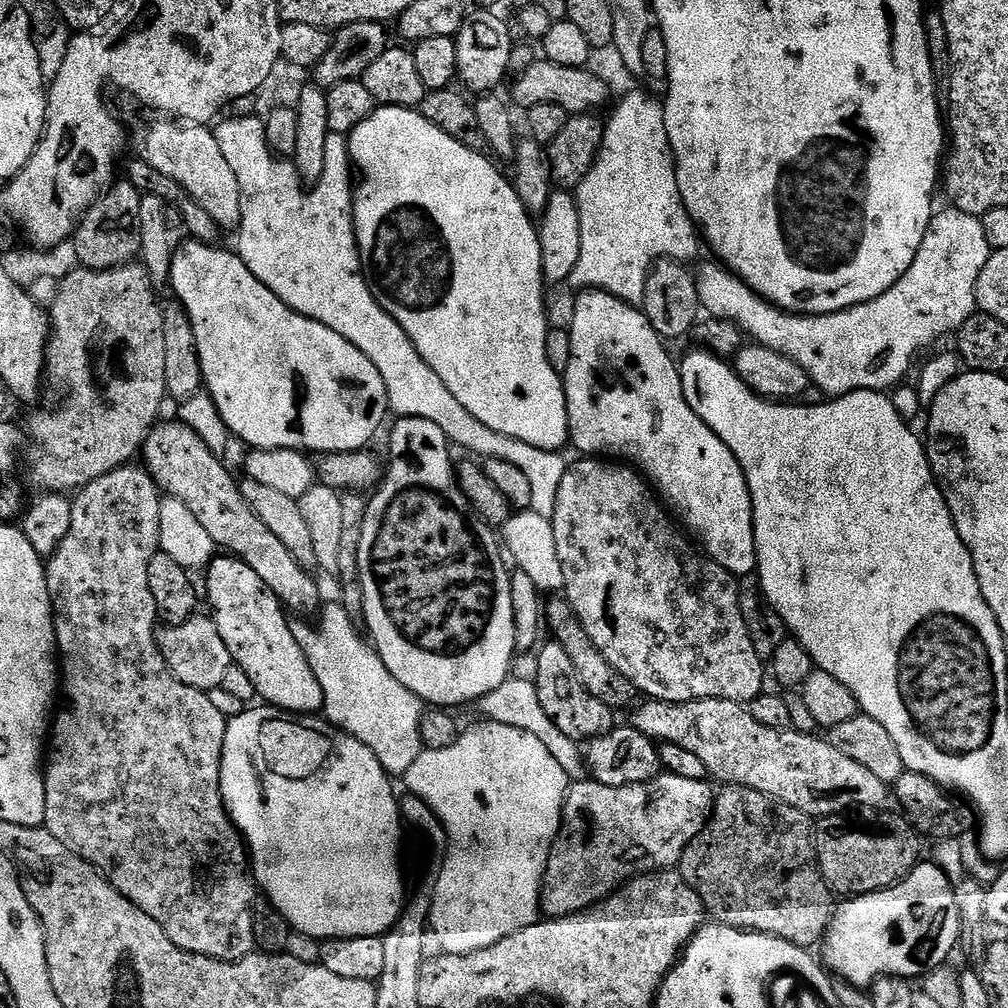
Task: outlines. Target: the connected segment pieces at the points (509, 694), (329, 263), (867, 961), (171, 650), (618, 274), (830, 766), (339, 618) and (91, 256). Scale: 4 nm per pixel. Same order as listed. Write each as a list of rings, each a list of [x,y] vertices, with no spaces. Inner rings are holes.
[[[510,678],[506,682],[502,682],[502,686],[498,686],[498,690],[490,690],[490,694],[486,694],[480,699],[478,708],[484,715],[481,717],[485,721],[502,726],[514,726],[518,730],[526,730],[530,734],[534,734],[534,738],[538,738],[538,742],[542,742],[542,746],[546,746],[546,750],[550,750],[550,754],[554,754],[558,766],[562,766],[562,770],[566,770],[569,781],[580,782],[585,779],[586,760],[582,755],[581,745],[577,741],[566,738],[566,734],[562,734],[562,730],[558,730],[558,726],[554,726],[554,722],[550,722],[546,710],[542,710],[542,702],[538,702],[538,690],[531,679]]]
[[[255,115],[238,117],[238,118],[228,118],[228,121],[221,126],[220,129],[215,129],[214,135],[217,143],[220,144],[222,150],[224,151],[224,157],[230,162],[230,170],[234,170],[234,174],[238,178],[238,186],[240,187],[240,194],[238,197],[238,203],[240,203],[240,228],[244,232],[256,232],[256,252],[260,255],[260,264],[264,267],[264,270],[272,270],[276,264],[276,272],[274,274],[268,274],[268,284],[272,284],[272,292],[279,298],[285,306],[289,308],[291,304],[296,304],[296,312],[303,313],[308,308],[314,310],[314,314],[320,315],[320,324],[324,319],[328,319],[332,324],[332,328],[340,328],[340,334],[342,334],[347,340],[352,343],[352,345],[358,349],[358,351],[365,356],[367,360],[376,369],[378,374],[384,380],[384,388],[388,392],[388,399],[386,401],[387,407],[392,408],[397,413],[397,417],[403,418],[405,416],[417,416],[418,418],[426,418],[430,422],[434,422],[434,426],[438,426],[442,430],[442,434],[447,440],[449,440],[453,445],[456,444],[460,448],[465,448],[465,453],[471,454],[473,457],[481,458],[480,456],[493,456],[491,459],[496,462],[503,462],[506,464],[514,465],[518,470],[522,470],[522,474],[528,480],[528,488],[530,489],[530,508],[531,511],[542,514],[542,518],[547,520],[552,519],[554,514],[554,502],[558,500],[558,486],[562,486],[562,478],[566,474],[566,470],[570,466],[570,460],[567,460],[563,455],[565,454],[560,450],[549,450],[546,448],[535,448],[530,446],[526,442],[522,442],[518,438],[510,438],[506,434],[498,434],[494,430],[490,430],[482,422],[478,422],[478,418],[474,418],[468,413],[464,407],[459,404],[454,398],[454,394],[450,394],[450,390],[446,390],[446,386],[438,378],[430,366],[425,360],[421,358],[418,354],[418,350],[410,342],[410,338],[402,330],[402,326],[398,326],[398,322],[392,316],[384,316],[379,318],[380,320],[352,320],[356,316],[356,312],[360,312],[363,308],[373,307],[376,304],[376,299],[372,293],[369,281],[366,279],[361,267],[360,267],[360,253],[356,251],[356,234],[352,227],[352,214],[354,211],[354,169],[352,167],[352,161],[348,157],[348,145],[346,143],[345,137],[340,134],[333,135],[326,142],[326,154],[324,155],[324,175],[319,177],[318,183],[322,186],[322,191],[316,192],[316,196],[304,196],[300,193],[300,187],[305,183],[302,179],[300,173],[297,171],[295,163],[291,159],[281,158],[273,149],[270,147],[269,141],[266,139],[266,128],[263,123],[260,124],[256,121],[257,117]]]
[[[921,862],[904,877],[900,883],[895,884],[893,888],[884,888],[881,892],[871,892],[865,896],[853,896],[843,901],[844,908],[837,907],[832,914],[832,920],[828,923],[828,931],[825,932],[822,941],[822,949],[824,948],[824,956],[822,955],[822,963],[829,973],[835,974],[839,979],[845,980],[847,984],[853,984],[855,988],[867,989],[876,983],[881,976],[895,976],[897,978],[923,978],[936,968],[941,967],[945,963],[944,960],[950,957],[956,951],[956,943],[960,940],[960,915],[956,909],[954,902],[954,894],[952,893],[953,885],[948,884],[948,878],[944,874],[945,869],[935,862]]]
[[[197,614],[181,624],[161,627],[158,643],[165,669],[171,675],[192,688],[213,690],[212,688],[219,689],[223,685],[226,670],[233,668],[234,661],[226,642],[222,642],[222,634],[218,634],[215,620],[204,616]]]
[[[628,92],[620,100],[620,105],[616,108],[616,117],[609,124],[603,125],[604,136],[598,141],[600,153],[596,156],[596,161],[581,175],[579,184],[575,185],[574,195],[576,198],[576,209],[580,215],[580,249],[578,250],[578,260],[574,270],[569,274],[567,283],[573,284],[576,290],[599,290],[609,292],[611,296],[617,296],[618,299],[636,306],[643,301],[644,283],[648,277],[648,270],[661,258],[679,257],[679,252],[684,252],[688,244],[684,241],[685,217],[682,215],[682,205],[676,190],[676,177],[674,175],[673,165],[670,163],[670,145],[666,126],[664,125],[664,110],[659,103],[648,104],[648,96],[644,92]]]
[[[648,698],[643,702],[631,713],[631,727],[654,742],[690,750],[708,768],[708,776],[717,776],[721,785],[758,790],[771,800],[797,808],[809,818],[832,818],[835,812],[847,808],[884,808],[888,804],[890,785],[870,774],[866,766],[854,762],[854,758],[846,758],[846,754],[834,750],[827,739],[819,740],[819,735],[770,730],[754,722],[745,705],[729,700],[671,704]]]
[[[335,603],[323,605],[317,628],[298,622],[292,624],[294,638],[306,654],[310,670],[314,670],[318,686],[322,686],[323,719],[333,728],[365,744],[374,758],[382,762],[389,777],[403,778],[422,751],[422,702],[410,690],[406,690],[406,686],[402,686],[402,682],[398,682],[390,670],[386,670],[375,647],[365,639],[358,625],[350,622],[350,614],[346,614],[343,603]]]
[[[127,178],[121,180],[121,184],[113,183],[107,191],[96,197],[96,201],[80,217],[80,223],[76,226],[74,233],[76,256],[85,268],[93,270],[118,268],[122,264],[133,263],[139,257],[142,234],[138,210],[142,192],[133,186],[131,180]]]

